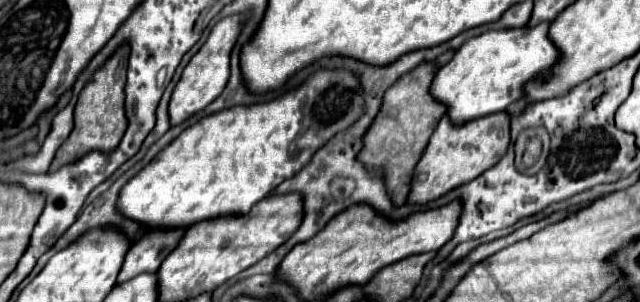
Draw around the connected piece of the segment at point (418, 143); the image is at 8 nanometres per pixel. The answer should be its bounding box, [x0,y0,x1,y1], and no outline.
[358,62,446,206]

